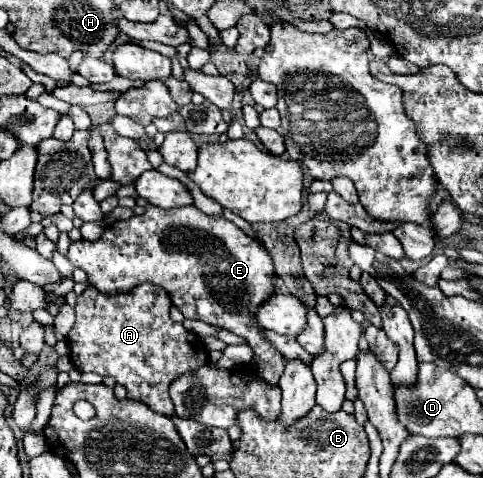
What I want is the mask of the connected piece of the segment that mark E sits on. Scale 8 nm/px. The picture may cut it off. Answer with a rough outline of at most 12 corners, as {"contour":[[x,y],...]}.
{"contour":[[195,206],[71,242],[103,294],[151,282],[185,318],[243,336],[263,380],[283,356],[255,308],[267,250]]}

